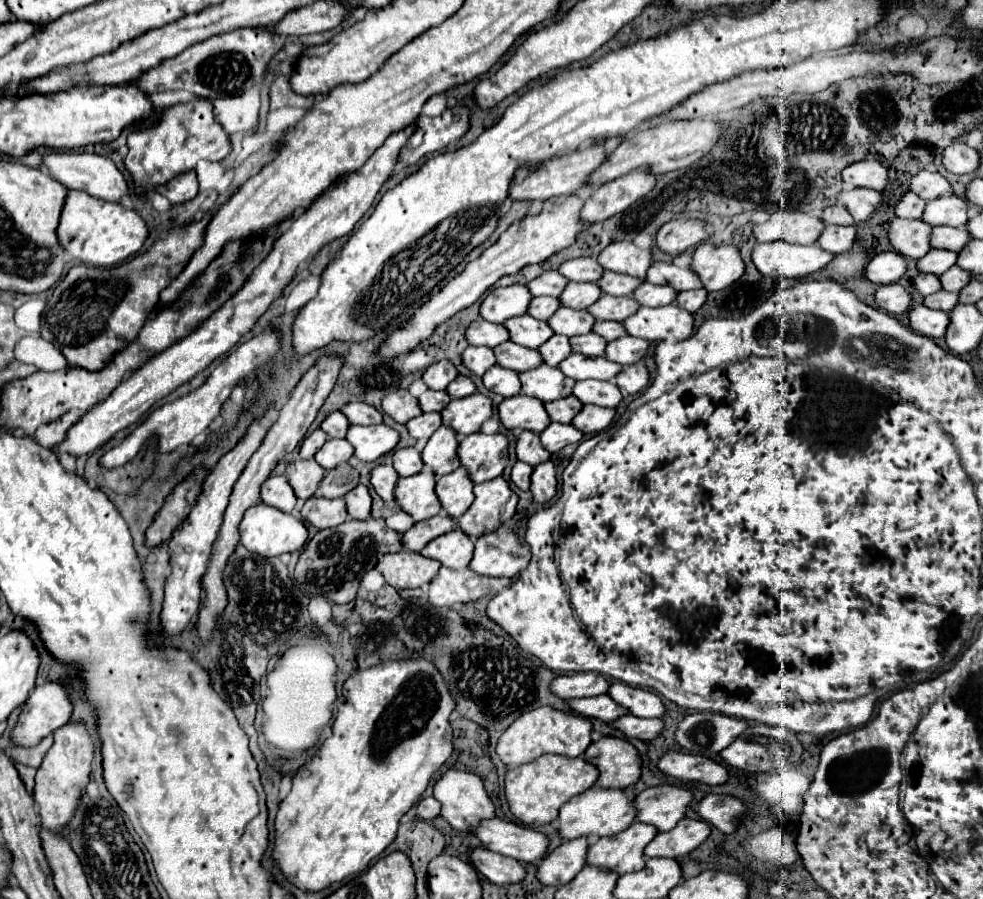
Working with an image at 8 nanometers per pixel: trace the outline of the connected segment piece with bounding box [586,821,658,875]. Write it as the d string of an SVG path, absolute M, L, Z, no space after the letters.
M632 823L632 827L628 827L626 831L622 831L620 835L614 835L612 839L596 839L590 847L588 847L588 853L586 853L586 865L592 865L592 867L600 867L600 869L606 869L606 871L614 871L618 875L624 875L624 873L634 873L634 871L640 871L646 863L644 859L644 847L656 837L656 827L648 827L646 823Z

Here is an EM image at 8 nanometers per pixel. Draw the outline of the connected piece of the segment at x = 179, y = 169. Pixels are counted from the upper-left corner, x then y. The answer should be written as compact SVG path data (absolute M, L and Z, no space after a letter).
M190 101L164 109L158 125L128 135L128 155L124 159L126 169L132 175L134 191L138 197L146 197L148 189L166 185L172 177L192 171L198 161L222 161L230 153L230 139L224 129L214 123L212 103Z

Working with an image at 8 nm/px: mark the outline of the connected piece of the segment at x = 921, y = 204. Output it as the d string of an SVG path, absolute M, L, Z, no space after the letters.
M908 191L896 203L894 213L896 217L904 217L904 219L920 219L924 207L926 207L926 201L920 199L918 195L912 195L912 191Z

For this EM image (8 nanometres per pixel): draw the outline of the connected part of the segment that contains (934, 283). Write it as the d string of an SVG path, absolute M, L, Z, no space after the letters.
M918 273L918 275L912 279L912 283L914 283L914 289L916 289L922 297L932 295L932 293L936 293L936 291L940 289L938 277L936 277L936 275L930 275L930 273Z

